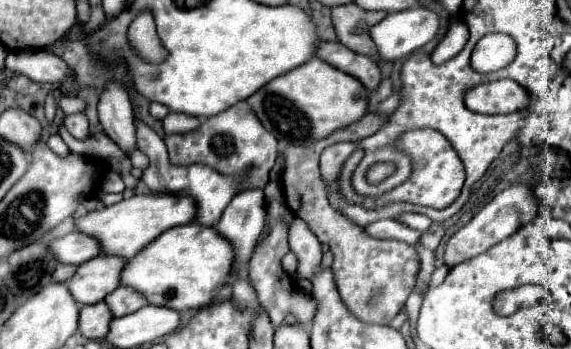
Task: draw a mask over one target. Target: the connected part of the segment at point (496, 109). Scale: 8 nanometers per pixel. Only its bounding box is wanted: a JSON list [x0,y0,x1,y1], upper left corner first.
[464,79,529,115]

